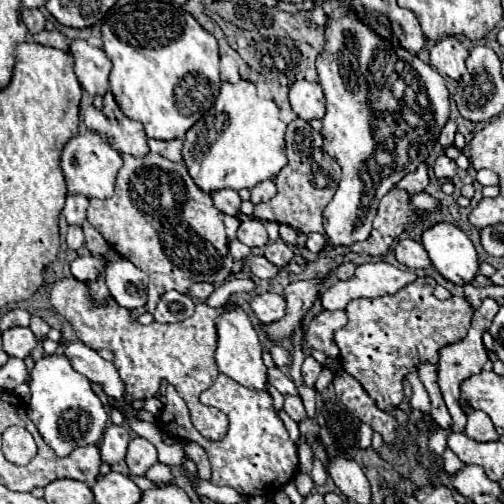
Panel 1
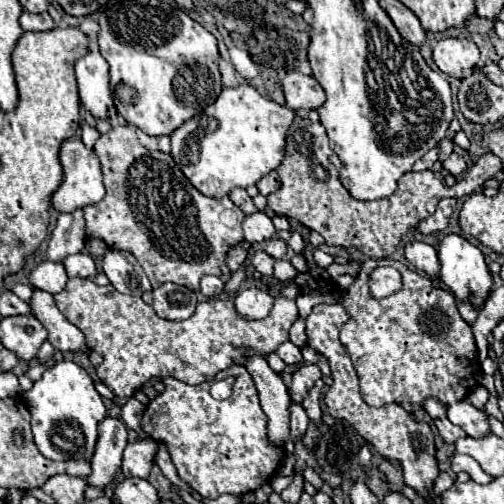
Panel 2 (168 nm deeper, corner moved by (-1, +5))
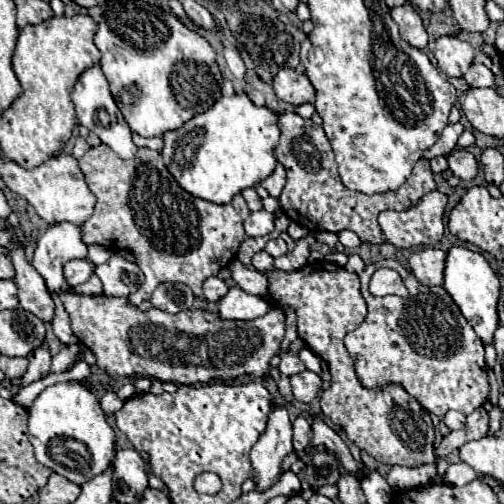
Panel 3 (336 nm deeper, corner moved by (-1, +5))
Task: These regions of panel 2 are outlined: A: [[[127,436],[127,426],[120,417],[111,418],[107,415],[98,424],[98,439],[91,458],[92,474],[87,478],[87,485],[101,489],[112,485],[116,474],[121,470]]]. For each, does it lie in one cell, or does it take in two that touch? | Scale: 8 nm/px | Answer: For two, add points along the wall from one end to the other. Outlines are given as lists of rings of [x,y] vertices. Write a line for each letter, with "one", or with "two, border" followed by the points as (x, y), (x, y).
A: one

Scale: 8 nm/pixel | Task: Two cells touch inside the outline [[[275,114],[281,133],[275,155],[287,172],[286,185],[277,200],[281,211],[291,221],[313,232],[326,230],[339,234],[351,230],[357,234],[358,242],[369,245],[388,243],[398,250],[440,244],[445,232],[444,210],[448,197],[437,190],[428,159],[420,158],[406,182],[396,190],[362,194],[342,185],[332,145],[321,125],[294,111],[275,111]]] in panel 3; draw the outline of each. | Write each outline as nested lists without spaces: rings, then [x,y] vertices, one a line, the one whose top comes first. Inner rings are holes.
[[[275,111],[275,114],[281,133],[275,148],[275,155],[277,162],[280,162],[287,172],[286,185],[277,200],[280,203],[281,211],[284,211],[291,221],[306,226],[308,231],[322,232],[326,230],[339,234],[343,230],[351,230],[357,234],[358,242],[383,245],[386,243],[386,239],[378,224],[380,212],[406,210],[406,207],[410,207],[422,198],[423,194],[437,190],[430,162],[426,158],[420,158],[416,162],[406,182],[403,182],[402,186],[396,190],[372,195],[349,190],[342,185],[332,145],[330,145],[322,126],[299,116],[294,111]]]
[[[438,190],[423,194],[422,198],[406,207],[406,210],[384,210],[378,216],[378,224],[382,229],[386,243],[392,244],[398,250],[421,247],[433,247],[440,244],[445,232],[444,210],[448,197]]]

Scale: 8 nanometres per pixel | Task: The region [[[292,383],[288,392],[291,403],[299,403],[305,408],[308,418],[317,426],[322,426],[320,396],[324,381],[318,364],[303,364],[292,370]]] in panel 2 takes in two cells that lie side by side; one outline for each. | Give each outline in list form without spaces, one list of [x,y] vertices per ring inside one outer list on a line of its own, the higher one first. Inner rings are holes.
[[[303,364],[292,370],[292,383],[289,386],[288,392],[291,398],[291,403],[301,404],[308,393],[308,389],[317,381],[321,380],[323,374],[318,368],[318,364]]]
[[[322,379],[312,385],[312,387],[308,389],[308,393],[306,393],[306,397],[301,403],[301,406],[305,408],[308,414],[308,418],[310,418],[311,422],[317,426],[322,426],[321,416],[323,414],[320,408],[320,393],[323,385],[325,385],[325,383]]]

